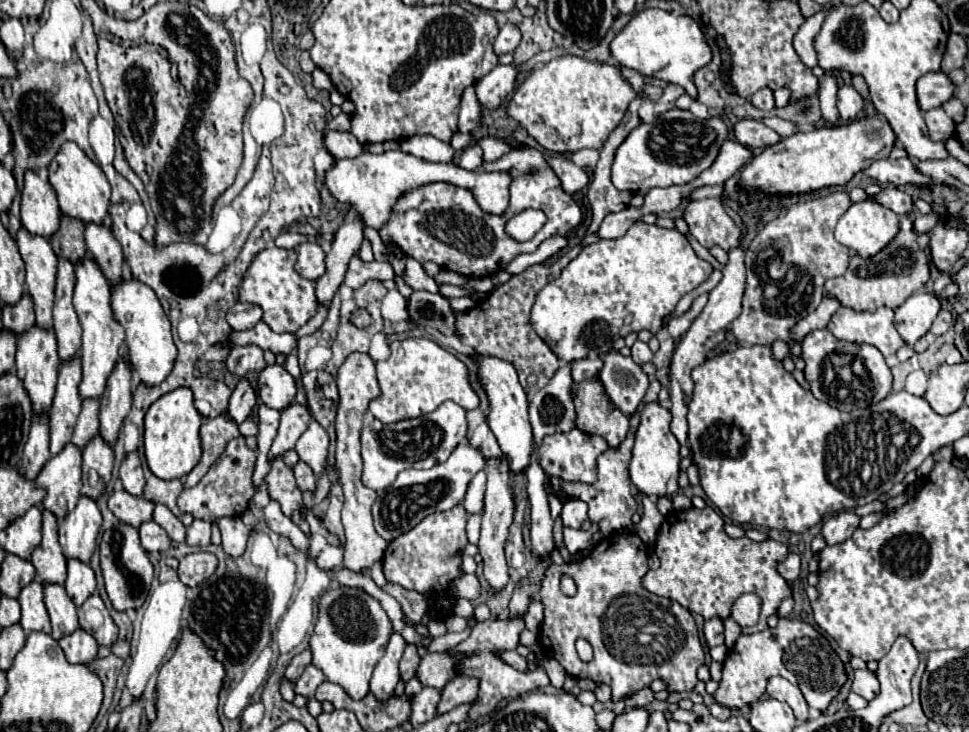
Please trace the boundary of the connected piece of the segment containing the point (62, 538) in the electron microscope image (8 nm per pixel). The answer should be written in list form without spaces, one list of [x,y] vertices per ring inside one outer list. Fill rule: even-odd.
[[[81,495],[77,507],[59,521],[59,543],[67,557],[89,563],[101,529],[101,511],[91,497]]]

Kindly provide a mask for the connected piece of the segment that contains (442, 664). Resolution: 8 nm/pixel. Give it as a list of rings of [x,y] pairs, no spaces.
[[[429,653],[421,659],[417,679],[423,687],[443,689],[453,679],[453,659],[445,653]]]

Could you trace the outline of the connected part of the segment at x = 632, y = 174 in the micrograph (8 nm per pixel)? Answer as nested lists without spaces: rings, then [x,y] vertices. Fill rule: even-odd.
[[[675,107],[659,115],[659,121],[651,125],[641,123],[627,135],[615,151],[611,181],[619,191],[635,195],[647,195],[653,187],[685,185],[715,161],[727,133],[727,125],[721,119],[697,119],[691,111]]]

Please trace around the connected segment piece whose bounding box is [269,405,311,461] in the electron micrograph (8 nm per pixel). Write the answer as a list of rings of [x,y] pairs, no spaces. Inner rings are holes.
[[[291,405],[281,411],[281,425],[279,425],[279,433],[269,449],[269,461],[275,461],[275,459],[283,457],[287,451],[295,449],[295,443],[301,437],[301,433],[305,431],[309,419],[311,419],[311,413],[305,405]]]

